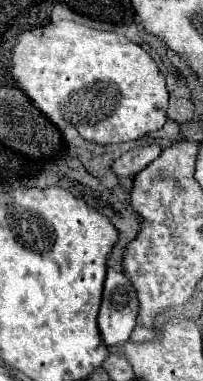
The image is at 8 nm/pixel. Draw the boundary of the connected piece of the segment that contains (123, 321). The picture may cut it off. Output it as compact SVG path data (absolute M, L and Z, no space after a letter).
M109 268L103 290L103 302L97 316L97 326L103 344L115 346L125 342L135 328L137 312L139 302L131 282L125 278L125 274Z

